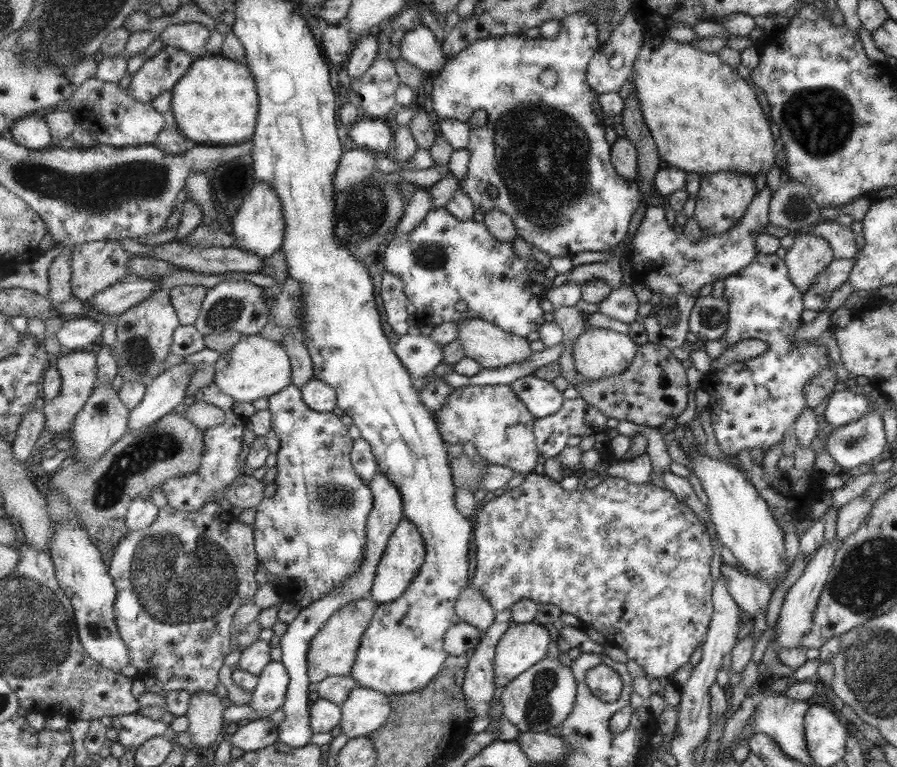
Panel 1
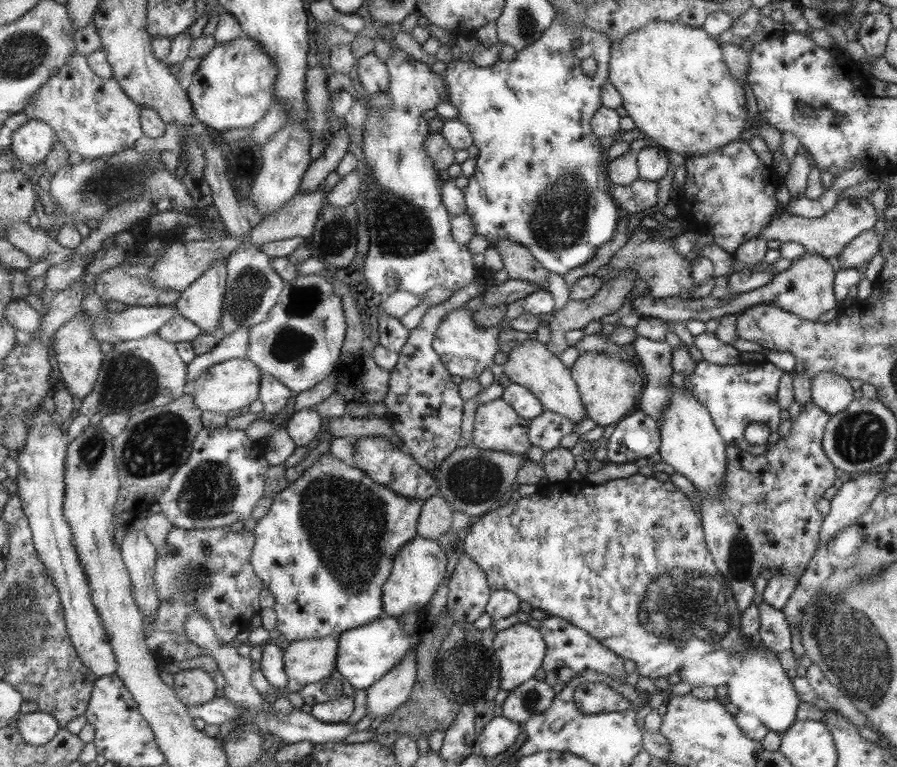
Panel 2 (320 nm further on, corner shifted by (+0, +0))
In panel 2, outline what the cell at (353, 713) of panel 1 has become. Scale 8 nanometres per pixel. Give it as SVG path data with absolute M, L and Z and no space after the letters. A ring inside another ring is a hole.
M418 646L410 648L409 654L397 668L378 680L367 690L367 712L374 717L397 712L397 708L410 699L418 679Z

